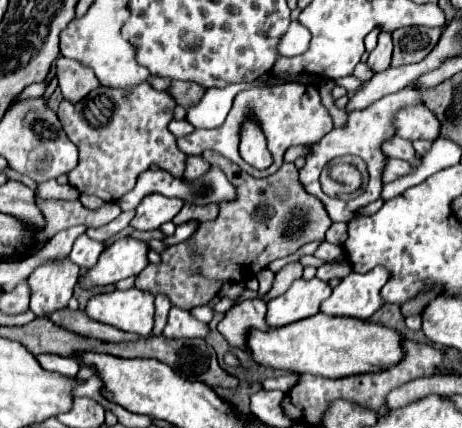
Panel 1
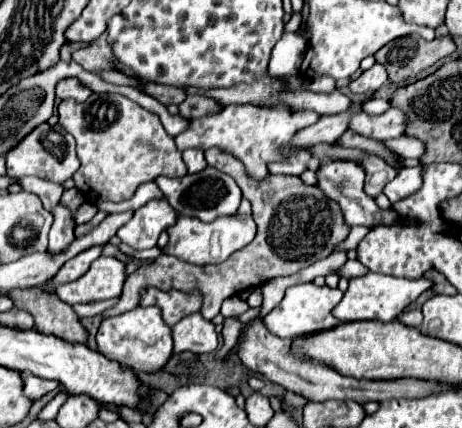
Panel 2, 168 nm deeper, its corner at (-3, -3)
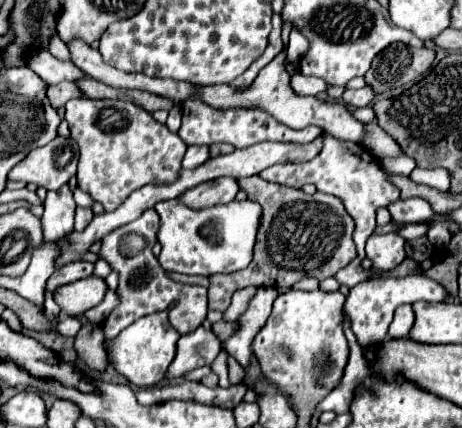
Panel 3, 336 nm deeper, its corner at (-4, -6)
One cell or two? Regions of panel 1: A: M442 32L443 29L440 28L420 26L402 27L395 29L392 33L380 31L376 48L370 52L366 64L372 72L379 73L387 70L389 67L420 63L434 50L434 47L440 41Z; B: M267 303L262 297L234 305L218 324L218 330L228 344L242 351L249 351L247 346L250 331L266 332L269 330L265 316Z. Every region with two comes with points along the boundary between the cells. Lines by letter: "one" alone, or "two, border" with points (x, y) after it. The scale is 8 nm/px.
A: two, border (391, 33), (392, 50), (391, 66)
B: one

